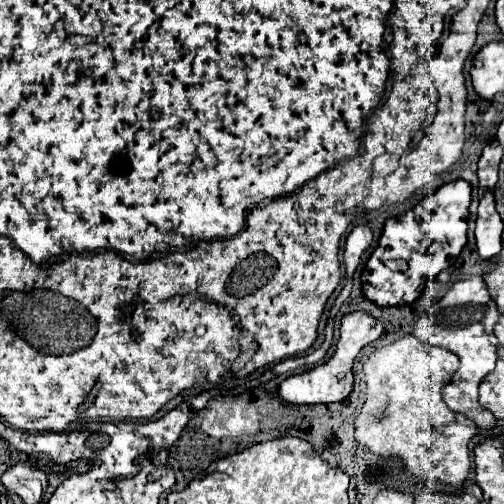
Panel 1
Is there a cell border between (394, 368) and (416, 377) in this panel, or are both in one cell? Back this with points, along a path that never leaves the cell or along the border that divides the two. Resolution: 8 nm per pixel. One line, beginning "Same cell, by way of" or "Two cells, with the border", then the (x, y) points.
Same cell, by way of (405, 372)

